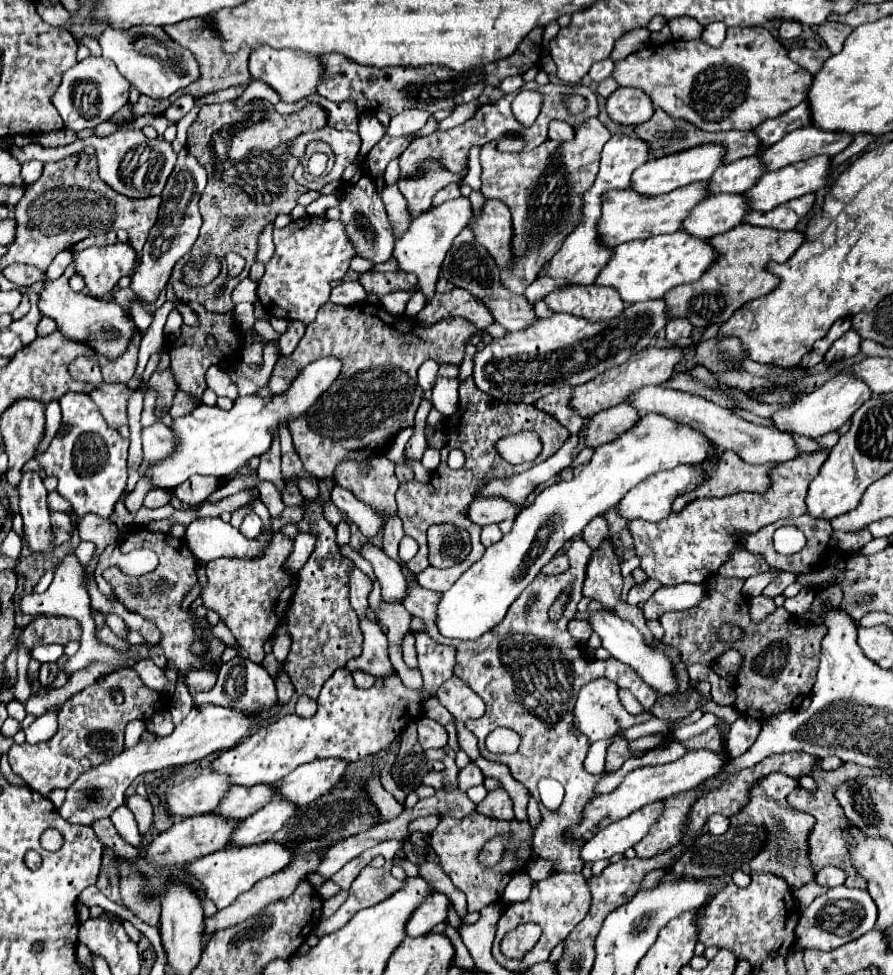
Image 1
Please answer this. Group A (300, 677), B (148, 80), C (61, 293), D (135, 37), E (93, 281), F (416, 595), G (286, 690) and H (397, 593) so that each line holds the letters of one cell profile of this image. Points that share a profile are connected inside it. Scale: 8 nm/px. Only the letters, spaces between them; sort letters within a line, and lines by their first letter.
A
B D
C
E
F
G
H

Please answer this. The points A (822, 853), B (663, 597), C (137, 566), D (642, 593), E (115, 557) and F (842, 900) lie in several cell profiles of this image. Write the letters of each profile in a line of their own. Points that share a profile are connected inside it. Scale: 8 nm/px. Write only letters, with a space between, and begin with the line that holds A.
A
B
C E
D
F

